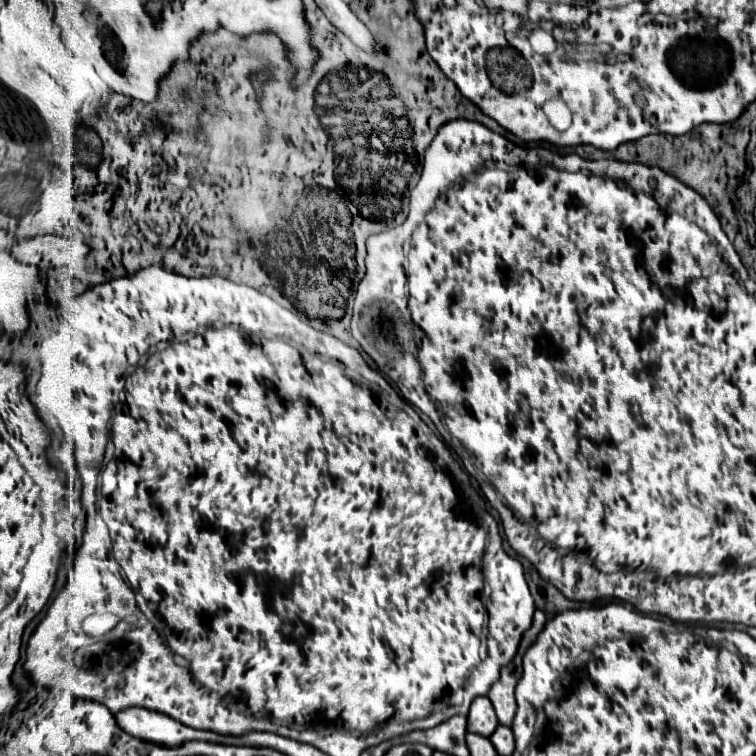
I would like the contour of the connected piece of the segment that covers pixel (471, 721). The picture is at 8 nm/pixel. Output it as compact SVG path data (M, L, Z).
M477 697L471 707L469 707L469 715L467 715L467 731L471 733L479 733L483 737L489 737L495 727L499 725L497 715L493 711L493 705L489 699L485 697Z

